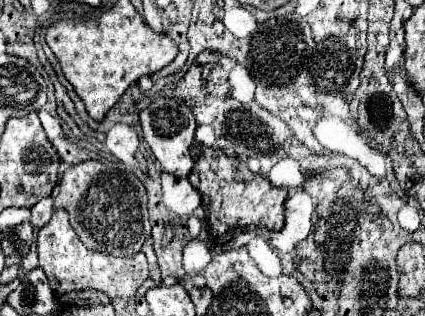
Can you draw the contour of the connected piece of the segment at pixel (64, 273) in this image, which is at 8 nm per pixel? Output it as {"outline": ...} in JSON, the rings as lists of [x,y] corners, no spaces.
{"outline":[[[54,209],[50,223],[38,231],[36,243],[38,243],[40,267],[44,269],[50,283],[54,277],[56,281],[54,289],[58,289],[58,293],[96,289],[104,291],[108,297],[114,297],[114,271],[132,271],[128,259],[116,259],[112,255],[104,255],[100,251],[90,251],[88,247],[84,247],[78,235],[74,233],[68,221],[68,213],[64,209]]]}

